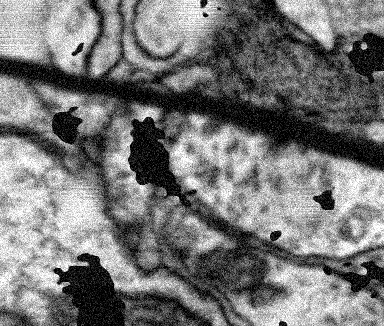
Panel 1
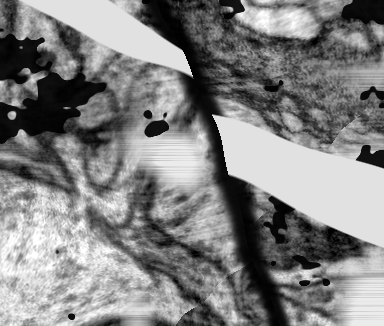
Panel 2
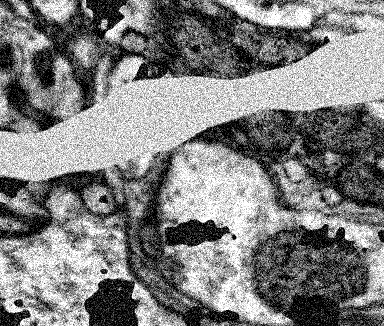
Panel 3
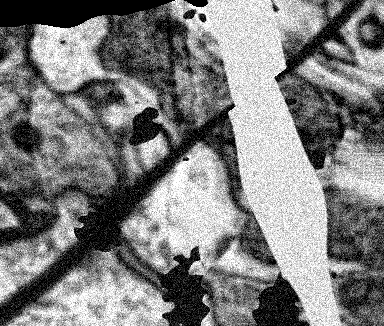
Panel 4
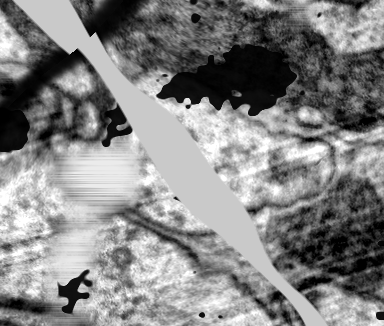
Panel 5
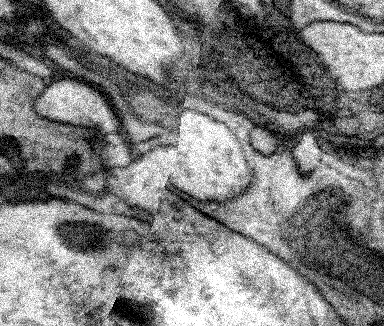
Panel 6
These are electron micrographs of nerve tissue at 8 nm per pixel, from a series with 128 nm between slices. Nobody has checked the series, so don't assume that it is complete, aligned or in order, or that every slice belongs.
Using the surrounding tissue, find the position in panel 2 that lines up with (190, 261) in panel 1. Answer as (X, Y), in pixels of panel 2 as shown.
(175, 283)

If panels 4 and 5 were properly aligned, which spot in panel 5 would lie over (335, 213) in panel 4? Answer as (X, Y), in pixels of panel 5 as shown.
(269, 161)

